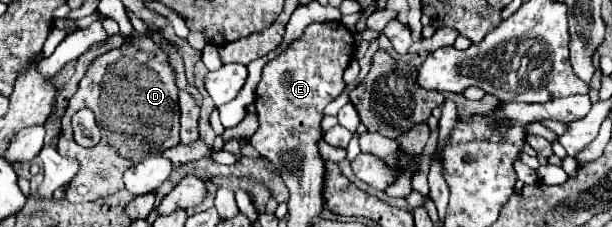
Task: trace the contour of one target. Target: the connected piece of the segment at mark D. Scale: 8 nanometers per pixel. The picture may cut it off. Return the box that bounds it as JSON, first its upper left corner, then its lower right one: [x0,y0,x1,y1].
[56,32,180,202]

